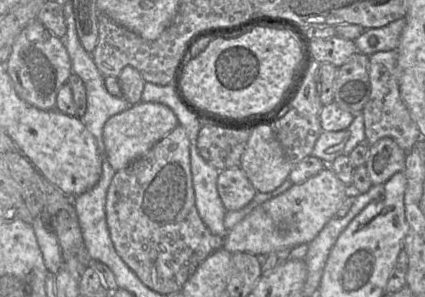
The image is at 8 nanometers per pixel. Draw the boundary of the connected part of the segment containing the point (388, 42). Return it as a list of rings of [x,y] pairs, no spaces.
[[[404,16],[382,27],[365,29],[354,40],[357,51],[370,56],[379,51],[396,50],[405,25]]]

